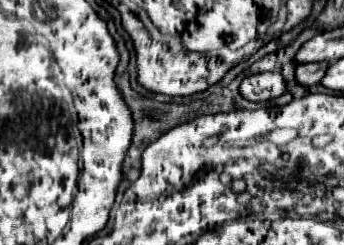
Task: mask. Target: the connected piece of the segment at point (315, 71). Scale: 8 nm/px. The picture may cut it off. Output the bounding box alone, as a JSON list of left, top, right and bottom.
[296,62,328,86]

